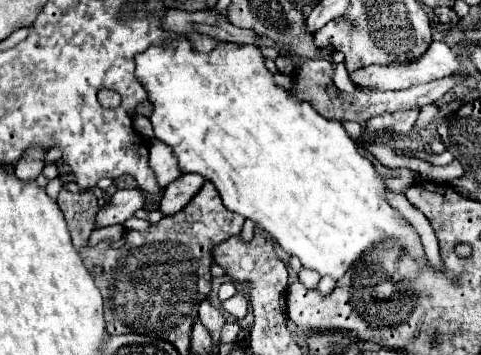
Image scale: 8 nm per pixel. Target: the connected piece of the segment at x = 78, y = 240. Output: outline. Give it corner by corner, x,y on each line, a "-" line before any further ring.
67,189
59,191
57,205
65,215
73,245
85,247
89,241
89,235
97,229
97,197
89,193
71,193

